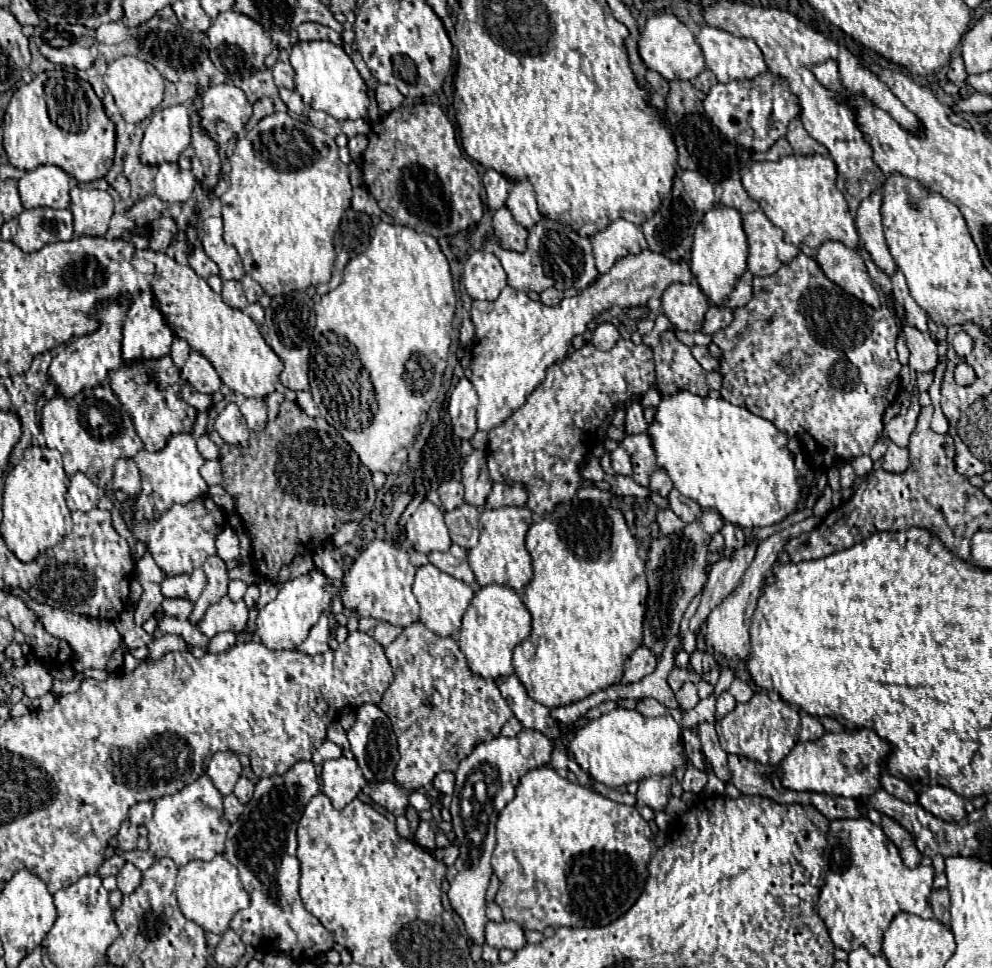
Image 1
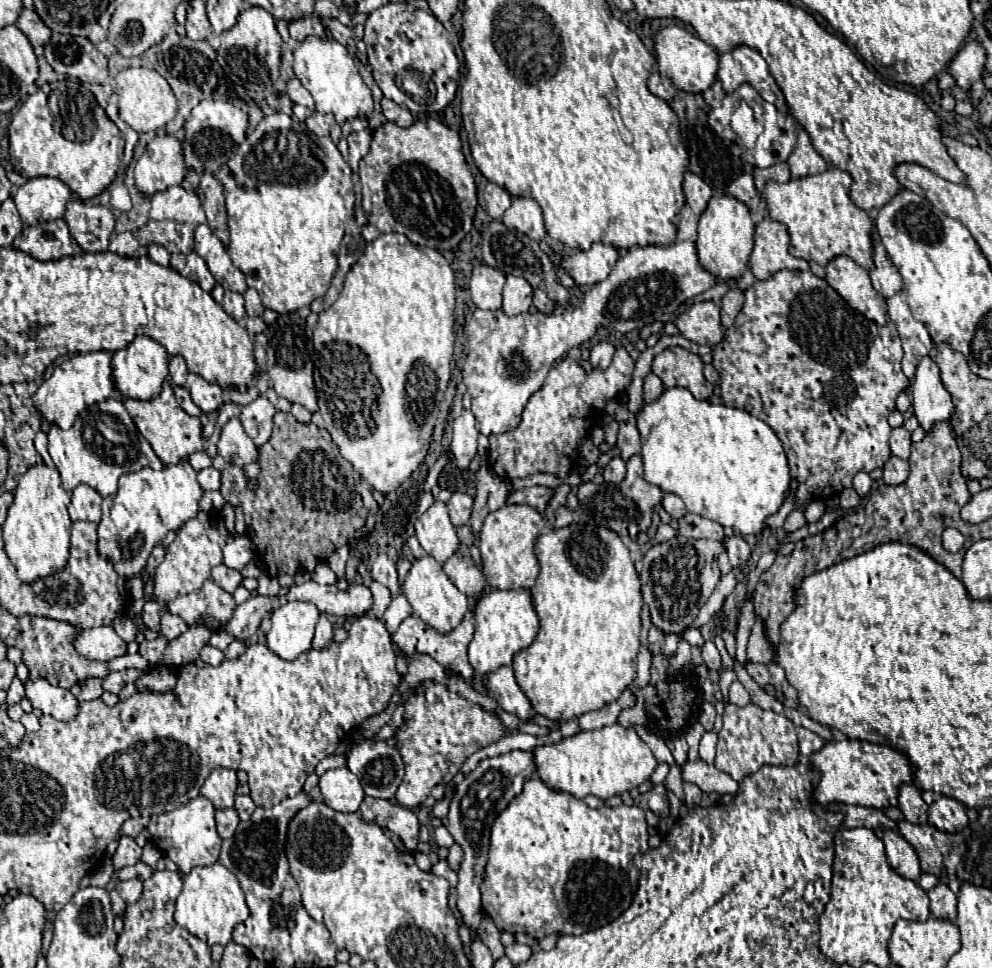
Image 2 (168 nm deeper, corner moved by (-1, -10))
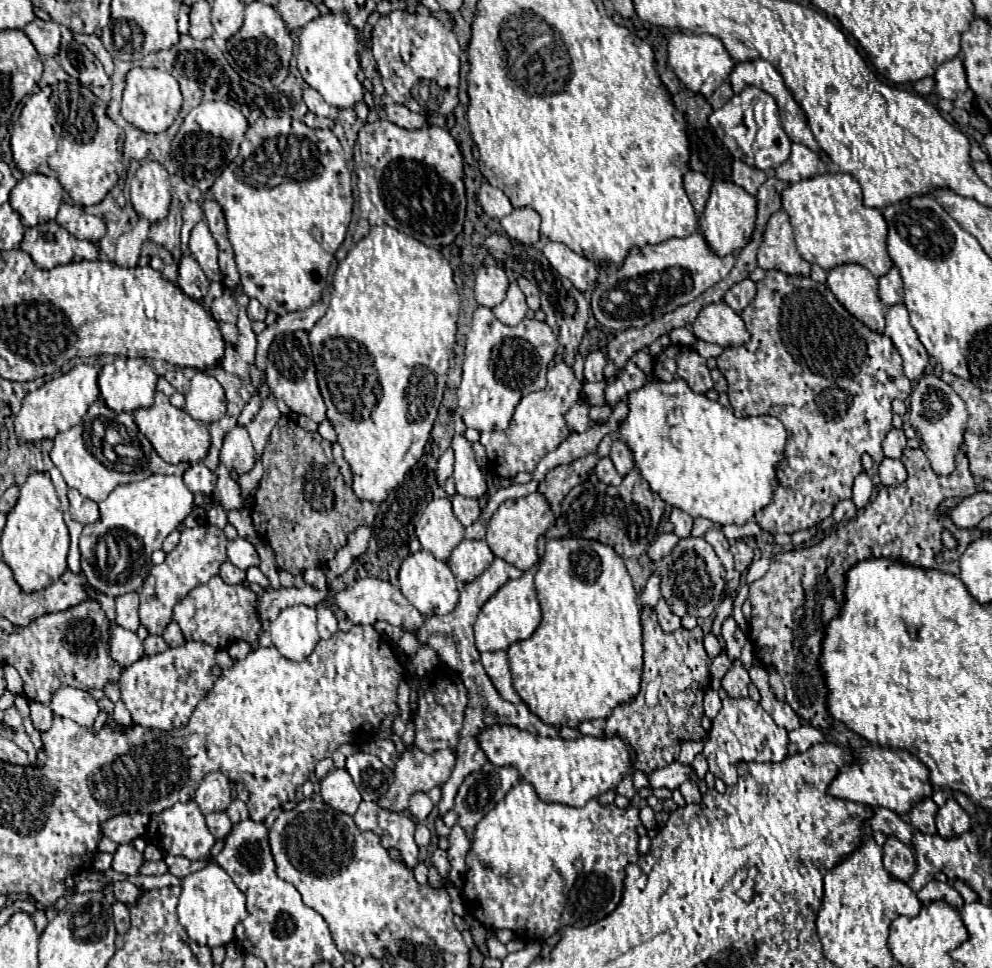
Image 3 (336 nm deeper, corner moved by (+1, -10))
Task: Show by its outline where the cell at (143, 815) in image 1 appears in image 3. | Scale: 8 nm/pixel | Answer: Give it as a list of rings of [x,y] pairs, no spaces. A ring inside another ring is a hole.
[[[140,812],[114,815],[100,825],[100,831],[104,837],[112,839],[116,845],[132,843],[136,837],[145,833],[149,821],[150,816]]]

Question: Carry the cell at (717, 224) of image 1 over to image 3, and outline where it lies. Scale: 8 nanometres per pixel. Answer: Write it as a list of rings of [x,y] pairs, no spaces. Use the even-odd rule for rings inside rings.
[[[716,181],[712,185],[710,199],[708,199],[704,215],[700,219],[700,231],[706,237],[712,251],[716,255],[724,257],[728,253],[742,249],[750,241],[754,225],[756,225],[756,199],[736,183]]]

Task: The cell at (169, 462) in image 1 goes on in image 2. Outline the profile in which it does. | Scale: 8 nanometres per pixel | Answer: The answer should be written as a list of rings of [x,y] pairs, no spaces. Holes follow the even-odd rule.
[[[180,459],[174,465],[164,465],[160,471],[150,467],[136,473],[126,473],[118,481],[116,495],[110,495],[102,503],[102,521],[98,523],[98,551],[114,563],[114,569],[124,579],[140,573],[154,545],[172,529],[178,529],[198,513],[198,503],[204,491],[196,481],[196,471],[188,459]],[[112,511],[120,511],[124,517],[112,517]]]

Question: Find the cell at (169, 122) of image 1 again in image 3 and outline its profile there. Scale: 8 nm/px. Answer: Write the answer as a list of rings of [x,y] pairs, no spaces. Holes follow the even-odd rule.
[[[144,161],[130,181],[130,201],[138,217],[160,223],[170,211],[170,179],[160,163]]]

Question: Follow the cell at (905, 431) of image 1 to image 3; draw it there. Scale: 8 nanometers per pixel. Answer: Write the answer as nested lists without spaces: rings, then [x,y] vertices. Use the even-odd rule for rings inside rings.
[[[890,429],[886,439],[882,441],[882,451],[886,457],[890,459],[900,459],[902,451],[906,447],[906,437],[904,437],[904,431],[902,429]]]

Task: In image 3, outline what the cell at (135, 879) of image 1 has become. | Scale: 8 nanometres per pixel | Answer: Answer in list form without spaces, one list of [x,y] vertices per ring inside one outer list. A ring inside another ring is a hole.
[[[116,881],[114,883],[114,895],[118,901],[122,901],[126,905],[134,905],[138,895],[140,895],[140,889],[136,885],[132,885],[130,881]]]

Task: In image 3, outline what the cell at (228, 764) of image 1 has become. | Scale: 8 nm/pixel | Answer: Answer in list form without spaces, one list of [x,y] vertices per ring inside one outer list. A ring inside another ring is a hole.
[[[208,773],[200,787],[196,789],[194,801],[198,803],[200,811],[204,815],[214,813],[214,811],[226,811],[230,805],[230,781],[222,773]]]

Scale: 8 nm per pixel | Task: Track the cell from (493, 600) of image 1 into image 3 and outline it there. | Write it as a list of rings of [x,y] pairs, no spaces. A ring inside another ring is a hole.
[[[542,535],[537,544],[537,552],[539,555],[538,562],[530,569],[526,571],[520,579],[514,579],[514,581],[508,581],[506,585],[502,585],[486,603],[484,607],[480,609],[478,613],[478,619],[474,623],[474,635],[476,635],[476,647],[480,653],[484,651],[500,651],[500,649],[508,649],[512,643],[516,641],[522,641],[522,639],[528,639],[540,619],[542,619],[542,613],[540,613],[540,603],[536,599],[536,589],[534,589],[534,576],[538,570],[539,563],[544,557],[545,545],[547,539],[545,535]]]

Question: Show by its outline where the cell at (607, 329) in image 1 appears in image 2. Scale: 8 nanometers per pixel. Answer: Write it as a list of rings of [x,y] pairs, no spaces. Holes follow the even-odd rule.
[[[600,341],[590,351],[590,363],[596,369],[606,369],[612,361],[612,355],[614,355],[614,345],[610,341]]]

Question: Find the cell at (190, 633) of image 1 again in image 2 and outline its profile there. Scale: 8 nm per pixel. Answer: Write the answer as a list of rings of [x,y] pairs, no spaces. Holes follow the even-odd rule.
[[[204,645],[202,647],[202,651],[200,651],[200,659],[204,661],[204,663],[208,663],[208,665],[220,665],[222,663],[222,659],[224,659],[224,653],[220,651],[220,649],[216,649],[216,647],[212,647],[212,645]]]

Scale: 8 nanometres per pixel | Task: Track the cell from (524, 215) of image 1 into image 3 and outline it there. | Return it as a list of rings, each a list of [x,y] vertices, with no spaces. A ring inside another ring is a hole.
[[[530,207],[514,209],[508,217],[500,221],[500,225],[508,237],[524,245],[532,245],[540,239],[540,215]]]

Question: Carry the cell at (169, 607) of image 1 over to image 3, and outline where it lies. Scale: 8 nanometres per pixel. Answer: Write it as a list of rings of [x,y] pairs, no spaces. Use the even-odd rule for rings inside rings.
[[[172,621],[172,623],[166,627],[166,631],[164,631],[162,637],[164,637],[164,641],[166,641],[170,647],[184,645],[184,635],[182,635],[182,631],[180,631],[180,627],[178,627],[176,621]]]

